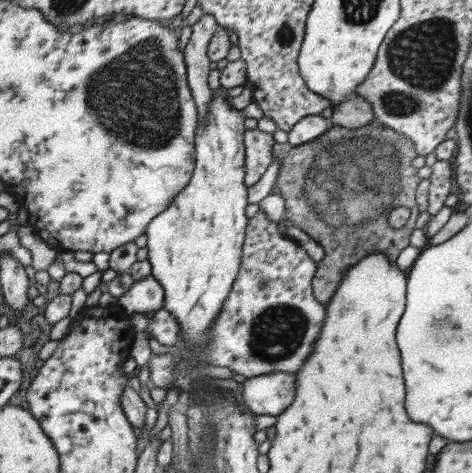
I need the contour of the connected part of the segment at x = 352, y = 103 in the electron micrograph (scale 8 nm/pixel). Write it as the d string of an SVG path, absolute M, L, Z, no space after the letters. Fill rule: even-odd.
M357 95L333 106L333 115L330 118L333 126L344 128L361 128L374 120L371 104L365 98Z

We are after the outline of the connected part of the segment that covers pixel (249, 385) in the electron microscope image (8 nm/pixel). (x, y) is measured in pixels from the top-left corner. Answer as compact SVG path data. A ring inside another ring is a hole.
M272 372L247 378L243 382L242 398L256 415L278 416L295 397L295 373Z

